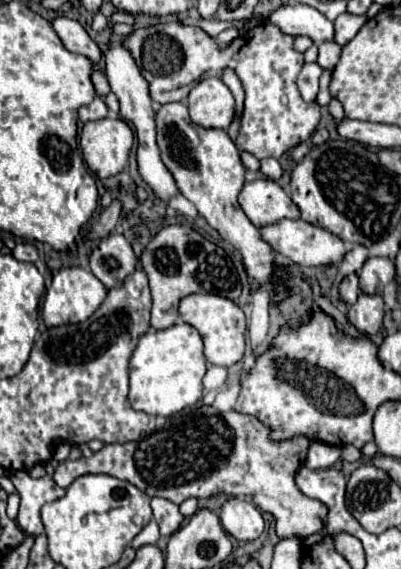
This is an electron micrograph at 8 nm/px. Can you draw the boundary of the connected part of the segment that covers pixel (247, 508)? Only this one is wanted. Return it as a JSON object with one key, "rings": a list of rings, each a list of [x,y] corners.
{"rings":[[[229,498],[223,504],[219,516],[221,516],[223,528],[241,542],[259,538],[265,528],[261,512],[251,502],[241,498]]]}

